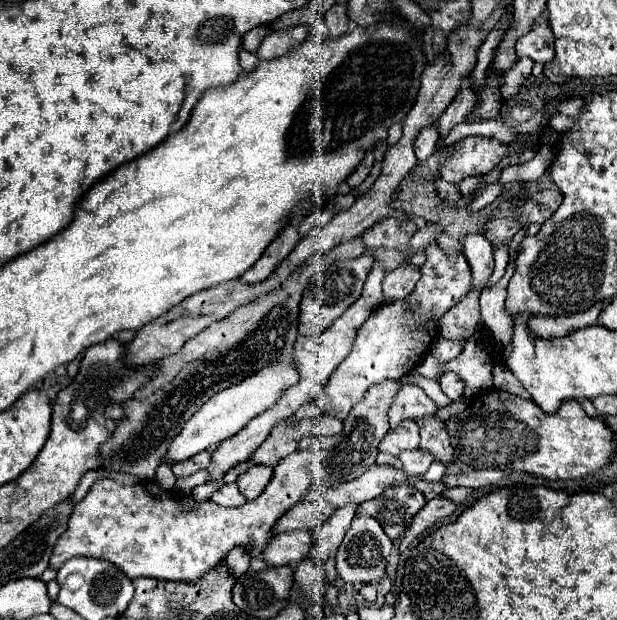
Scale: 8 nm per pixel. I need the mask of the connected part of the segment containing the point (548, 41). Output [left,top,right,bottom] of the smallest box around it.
[517,16,553,62]

